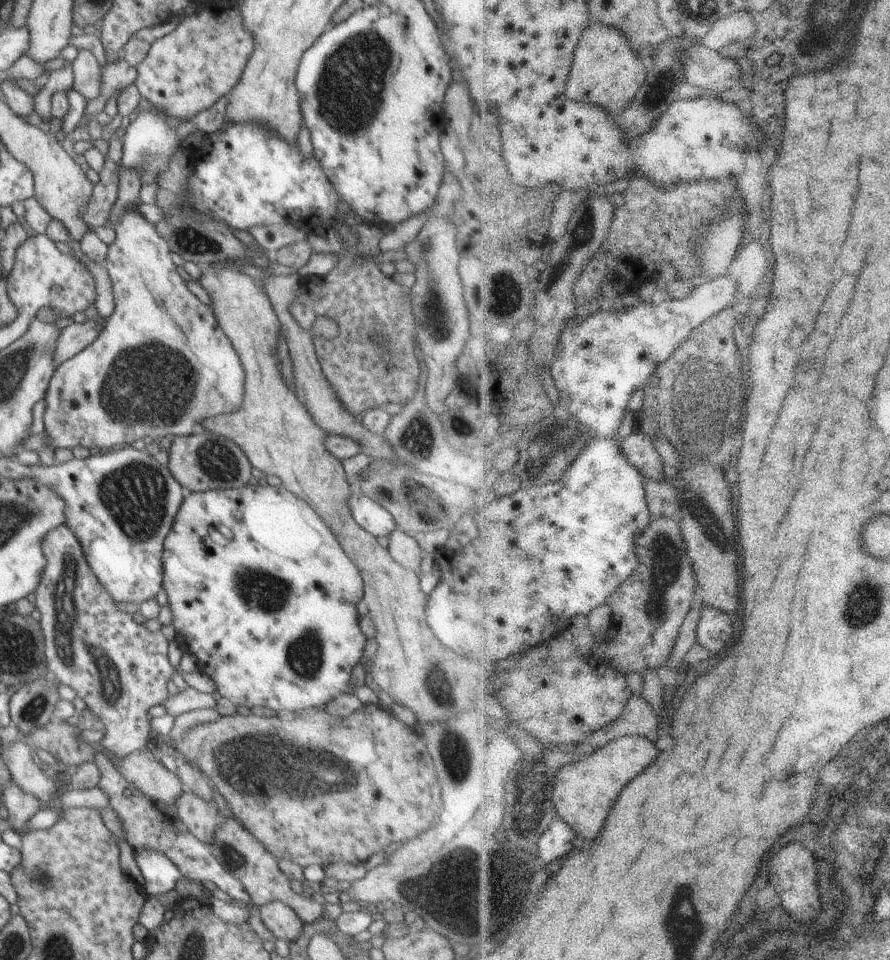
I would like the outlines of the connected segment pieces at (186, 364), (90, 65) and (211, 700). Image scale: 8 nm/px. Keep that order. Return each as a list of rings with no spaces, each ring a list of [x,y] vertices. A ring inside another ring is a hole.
[[[140,202],[130,205],[123,215],[120,223],[114,227],[116,238],[114,243],[109,247],[107,257],[104,262],[110,282],[112,282],[112,290],[114,296],[115,308],[112,314],[106,319],[105,327],[95,338],[92,344],[89,344],[84,350],[78,351],[76,356],[62,361],[54,371],[50,379],[48,388],[46,389],[43,399],[46,401],[45,411],[43,415],[44,431],[49,433],[51,445],[56,448],[72,449],[74,446],[84,446],[84,448],[101,448],[102,452],[114,448],[128,446],[128,438],[126,432],[122,428],[122,424],[142,424],[148,432],[152,434],[160,434],[160,436],[178,436],[195,435],[197,432],[203,432],[201,420],[208,416],[216,416],[222,412],[232,412],[234,408],[240,406],[242,402],[242,392],[244,392],[244,370],[240,366],[240,360],[234,352],[234,348],[230,346],[230,342],[226,340],[226,336],[222,334],[222,330],[218,328],[218,322],[212,316],[212,310],[208,306],[204,306],[198,298],[186,286],[186,281],[176,272],[176,265],[170,257],[171,250],[167,247],[167,243],[155,231],[155,226],[150,224],[145,217],[137,210]]]
[[[80,49],[73,60],[73,86],[84,98],[92,99],[101,94],[102,74],[100,64],[88,49]]]
[[[187,686],[183,692],[168,698],[164,706],[167,714],[179,718],[184,714],[197,710],[216,709],[217,696],[203,693]]]

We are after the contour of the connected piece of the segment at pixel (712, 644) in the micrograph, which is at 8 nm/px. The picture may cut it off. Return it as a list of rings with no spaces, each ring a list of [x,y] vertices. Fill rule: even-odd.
[[[706,606],[697,638],[700,644],[710,648],[712,654],[720,654],[732,646],[734,634],[736,632],[734,632],[732,618],[722,610]]]

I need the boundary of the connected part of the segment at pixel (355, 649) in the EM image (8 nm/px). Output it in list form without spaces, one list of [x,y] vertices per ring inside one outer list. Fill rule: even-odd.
[[[255,479],[245,485],[226,489],[210,489],[199,493],[191,493],[183,498],[178,509],[171,531],[166,535],[162,553],[163,581],[162,588],[168,595],[168,604],[172,611],[176,639],[184,651],[198,658],[199,669],[204,675],[208,674],[217,686],[217,696],[228,698],[236,706],[262,706],[283,715],[309,712],[313,709],[326,708],[326,704],[342,693],[357,696],[364,704],[378,703],[377,694],[368,686],[352,688],[350,674],[352,668],[362,662],[366,638],[361,631],[356,606],[362,600],[365,590],[361,572],[351,561],[334,533],[318,516],[318,513],[304,499],[295,495],[283,485],[271,486],[259,484]]]

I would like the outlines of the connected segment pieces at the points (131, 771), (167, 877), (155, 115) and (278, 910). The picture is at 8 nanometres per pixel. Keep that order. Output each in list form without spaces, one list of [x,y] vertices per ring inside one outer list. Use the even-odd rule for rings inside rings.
[[[146,748],[128,753],[122,758],[112,758],[116,770],[133,785],[140,789],[151,804],[173,804],[182,793],[182,786],[175,773],[171,773]]]
[[[141,848],[134,850],[134,860],[144,877],[144,890],[147,895],[166,894],[174,890],[183,874],[180,869],[163,853],[156,849]]]
[[[142,105],[142,110],[132,120],[123,136],[123,155],[119,168],[136,168],[138,166],[141,184],[154,184],[157,178],[169,168],[178,151],[182,148],[182,141],[178,139],[178,132],[174,124],[170,124],[170,116],[152,106]]]
[[[272,901],[261,905],[259,909],[264,926],[274,934],[276,940],[290,943],[302,936],[303,922],[287,904]]]

